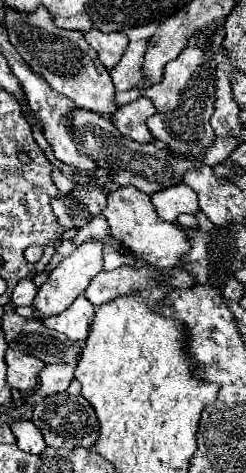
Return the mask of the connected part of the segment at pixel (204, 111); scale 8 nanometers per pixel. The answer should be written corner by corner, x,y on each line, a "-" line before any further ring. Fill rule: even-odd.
188,45
174,61
170,61
164,67
164,77
160,85
142,91
142,95
146,95
156,107
156,115
148,119
150,133
158,141
168,145
168,149
172,149
174,153
186,157
202,157
204,151
214,143
214,133
210,127
210,117
214,113
216,101
214,71
216,71
214,59
208,53
204,53
204,49

